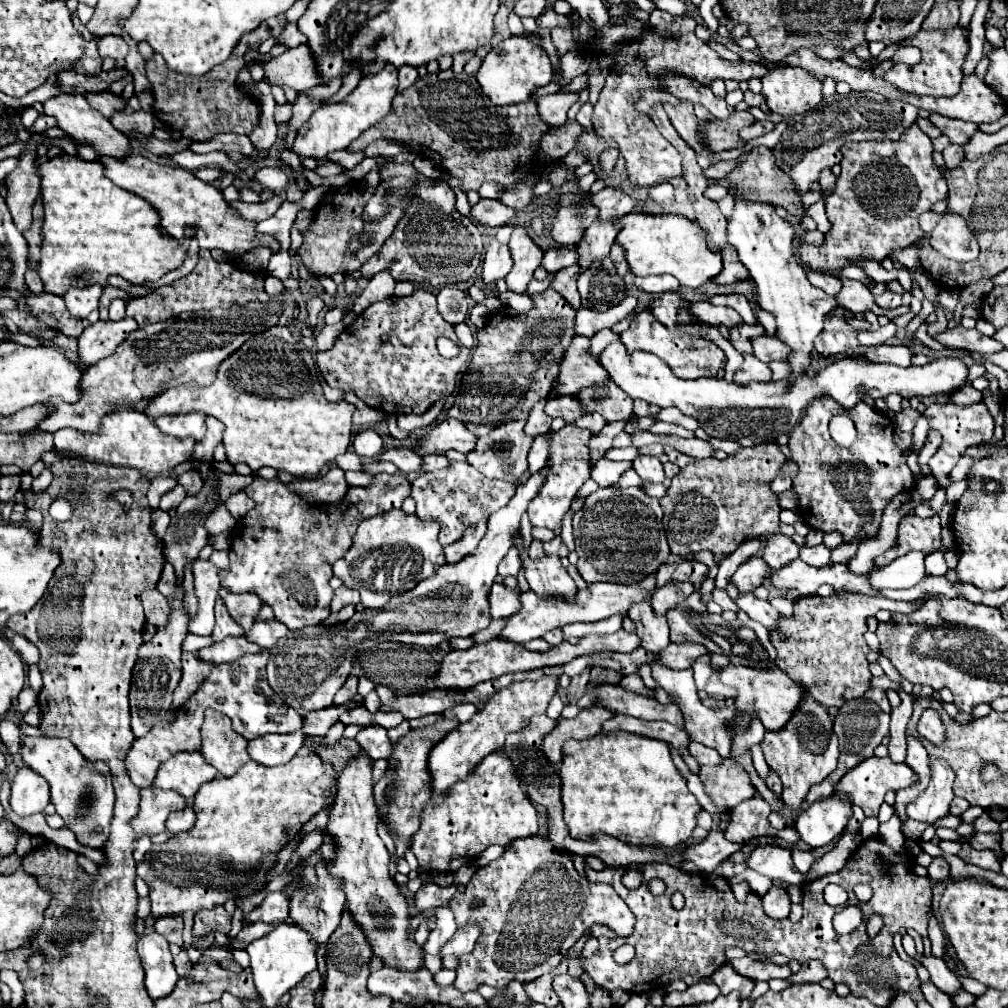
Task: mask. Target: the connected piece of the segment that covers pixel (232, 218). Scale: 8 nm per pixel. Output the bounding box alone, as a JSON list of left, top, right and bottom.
[101,153,281,255]

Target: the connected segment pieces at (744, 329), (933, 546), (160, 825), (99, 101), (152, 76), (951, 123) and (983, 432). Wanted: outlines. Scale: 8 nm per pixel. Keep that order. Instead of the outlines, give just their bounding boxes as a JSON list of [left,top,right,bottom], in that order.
[[731,323,763,355],[875,517,941,567],[131,787,187,837],[85,91,129,119],[145,31,259,141],[929,113,975,145],[925,403,995,487]]

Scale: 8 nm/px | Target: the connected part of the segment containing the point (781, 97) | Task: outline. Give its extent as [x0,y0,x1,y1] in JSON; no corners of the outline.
[761,67,821,115]

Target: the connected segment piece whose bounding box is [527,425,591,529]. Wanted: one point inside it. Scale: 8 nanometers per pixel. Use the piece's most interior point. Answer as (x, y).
(569, 462)

